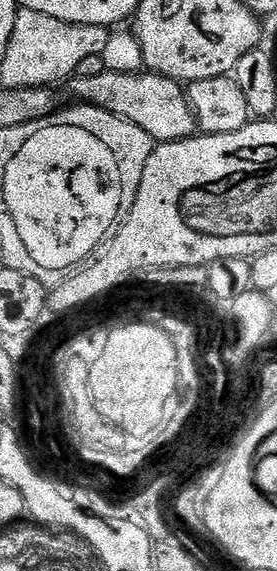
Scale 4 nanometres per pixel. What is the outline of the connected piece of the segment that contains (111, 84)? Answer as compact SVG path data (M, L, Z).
M145 70L140 74L119 74L105 71L95 78L74 75L68 81L67 87L81 99L82 105L94 104L99 110L107 110L111 114L122 116L124 120L135 122L135 126L139 126L139 130L147 130L147 134L151 134L154 142L185 142L194 135L195 121L186 89L178 81L166 76L159 76L156 72Z

